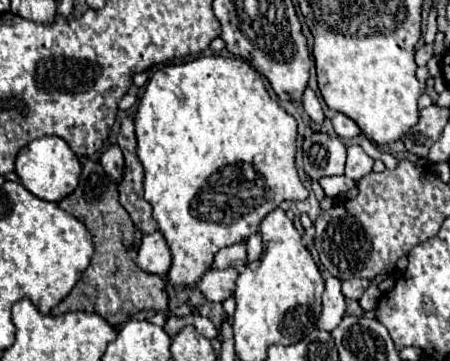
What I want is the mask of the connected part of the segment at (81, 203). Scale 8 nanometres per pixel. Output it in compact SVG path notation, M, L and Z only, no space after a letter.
M93 159L85 161L79 187L71 195L67 195L59 203L59 207L75 215L91 231L94 254L89 267L77 281L77 285L79 283L97 283L97 285L83 285L83 289L79 291L76 286L75 291L71 291L59 305L51 309L51 315L63 315L67 311L93 311L105 317L113 327L119 327L125 321L129 321L127 315L133 315L139 311L165 311L167 309L169 297L165 291L163 277L145 273L135 263L135 255L139 251L143 233L133 225L129 213L121 207L117 185L103 171L101 163Z

